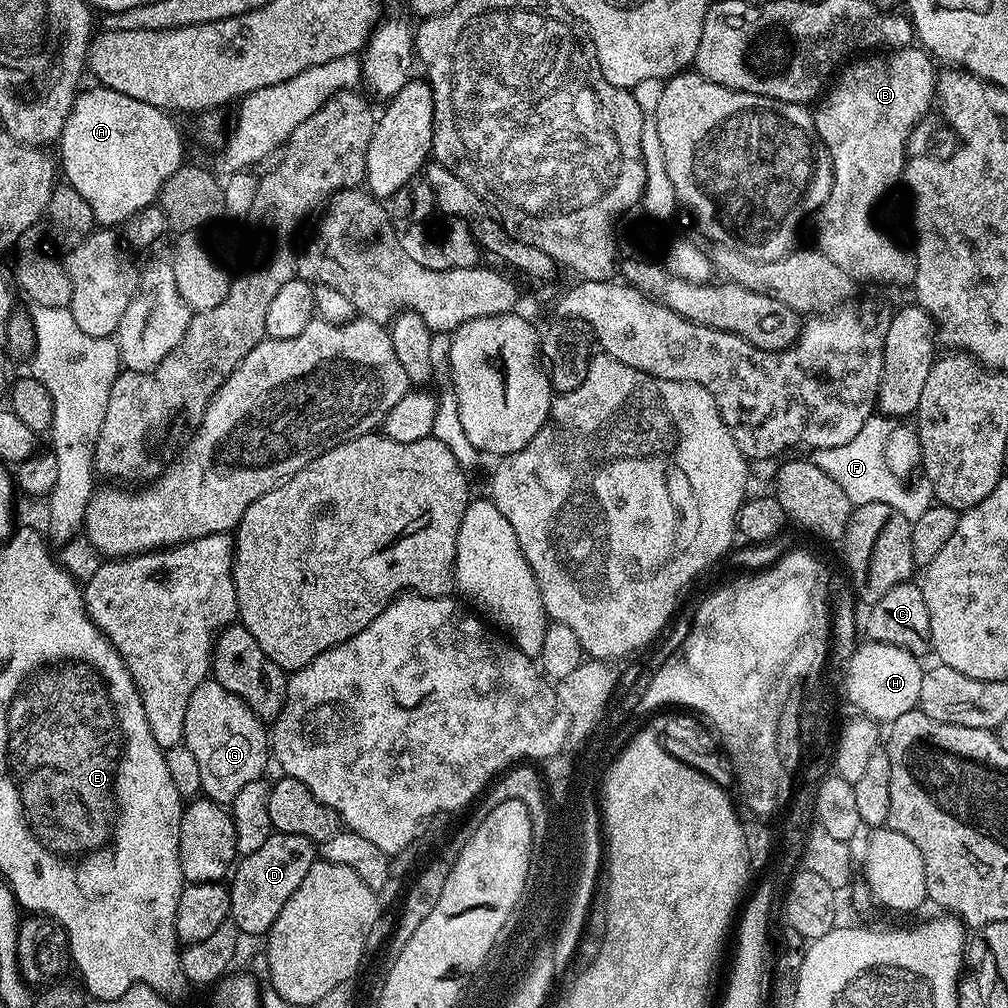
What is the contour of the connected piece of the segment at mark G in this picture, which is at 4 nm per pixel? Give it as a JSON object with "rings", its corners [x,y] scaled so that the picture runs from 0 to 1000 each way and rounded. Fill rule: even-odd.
{"rings":[[[209,673],[201,675],[188,688],[181,736],[196,756],[201,789],[215,798],[229,799],[232,788],[244,776],[259,773],[266,754],[268,758],[268,730],[263,715],[257,714],[236,688],[228,688],[224,681]]]}

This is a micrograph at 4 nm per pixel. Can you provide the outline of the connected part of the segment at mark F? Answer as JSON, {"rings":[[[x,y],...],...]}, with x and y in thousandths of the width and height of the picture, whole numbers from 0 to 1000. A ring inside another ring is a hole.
{"rings":[[[867,411],[838,441],[809,445],[806,457],[813,465],[818,466],[831,482],[834,482],[848,503],[861,499],[881,500],[905,519],[924,503],[927,495],[924,482],[918,474],[913,474],[911,478],[901,482],[895,480],[896,475],[879,462],[878,444],[888,422],[886,414]]]}

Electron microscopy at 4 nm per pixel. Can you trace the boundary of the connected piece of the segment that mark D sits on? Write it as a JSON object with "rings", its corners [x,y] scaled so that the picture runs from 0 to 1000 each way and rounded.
{"rings":[[[271,824],[268,831],[264,831],[257,843],[252,847],[238,849],[232,864],[229,866],[228,880],[228,913],[234,922],[243,930],[265,930],[272,919],[272,911],[280,907],[280,899],[288,895],[288,887],[296,883],[300,871],[308,867],[308,859],[315,852],[315,841],[311,834],[296,827],[284,827]]]}

